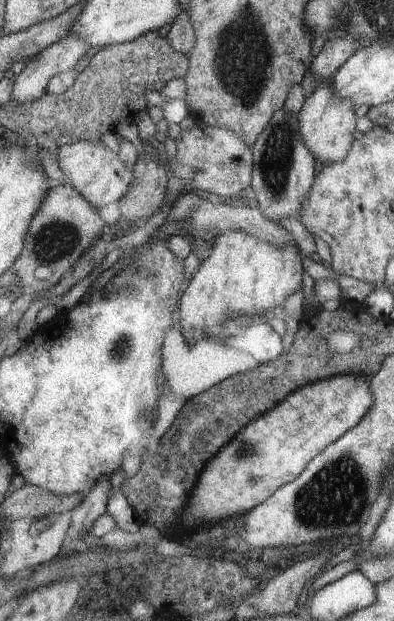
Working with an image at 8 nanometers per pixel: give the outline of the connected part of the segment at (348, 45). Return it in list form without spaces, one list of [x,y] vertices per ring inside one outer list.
[[[349,35],[325,42],[309,69],[316,84],[328,80],[357,51],[360,42],[361,39]]]

